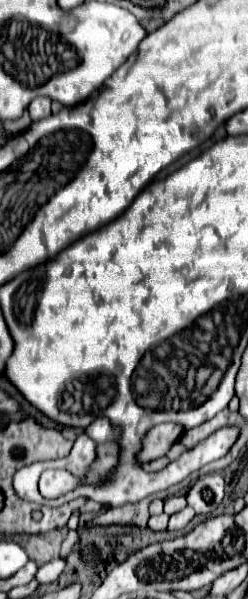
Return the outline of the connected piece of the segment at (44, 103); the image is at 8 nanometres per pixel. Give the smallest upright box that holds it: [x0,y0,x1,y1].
[29,98,51,122]

